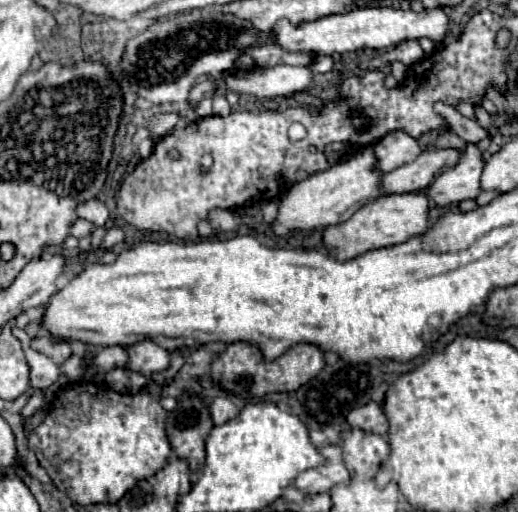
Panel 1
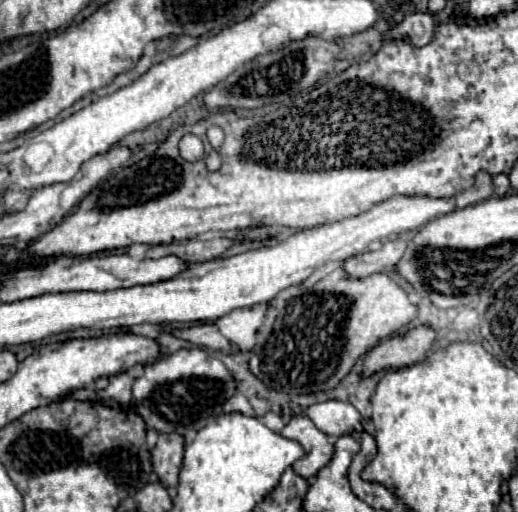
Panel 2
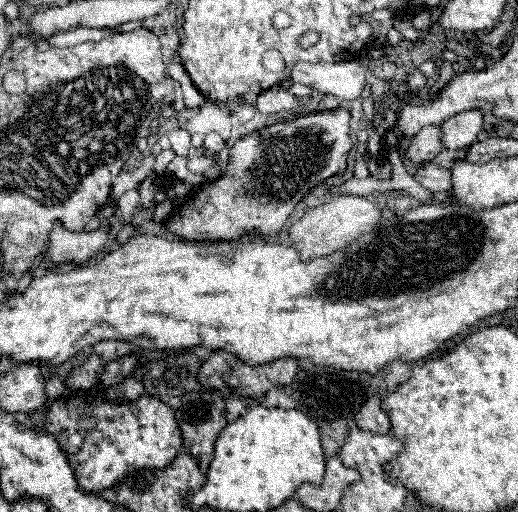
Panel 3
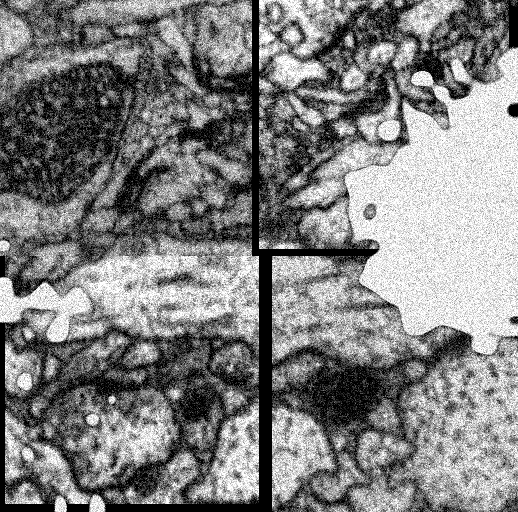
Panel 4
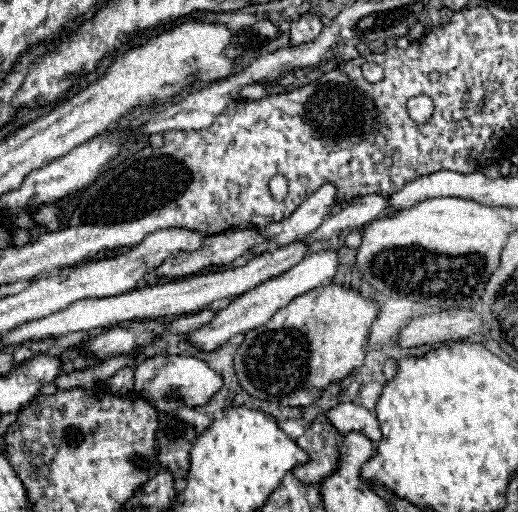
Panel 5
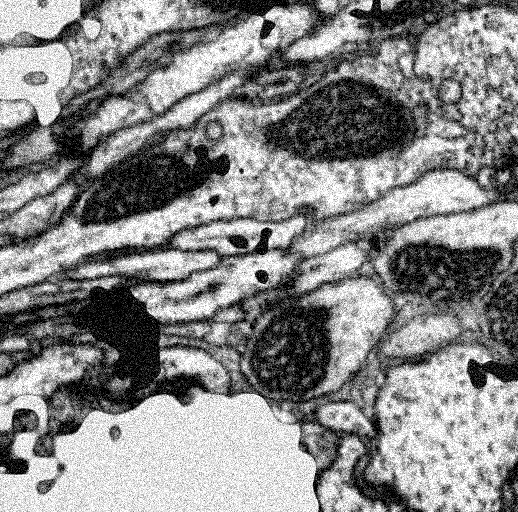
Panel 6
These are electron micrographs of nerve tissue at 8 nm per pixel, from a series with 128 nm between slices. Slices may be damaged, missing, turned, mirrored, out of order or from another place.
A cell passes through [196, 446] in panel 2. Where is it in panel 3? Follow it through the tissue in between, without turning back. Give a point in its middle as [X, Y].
[262, 459]

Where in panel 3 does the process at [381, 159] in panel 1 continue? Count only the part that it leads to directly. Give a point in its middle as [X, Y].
[461, 131]

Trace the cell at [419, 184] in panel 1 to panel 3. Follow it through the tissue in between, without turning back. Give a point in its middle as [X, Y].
[481, 153]

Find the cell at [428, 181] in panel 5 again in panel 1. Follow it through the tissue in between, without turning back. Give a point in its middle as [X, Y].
[462, 183]

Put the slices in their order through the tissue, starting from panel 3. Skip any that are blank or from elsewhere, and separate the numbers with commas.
3, 4, 1, 5, 6, 2

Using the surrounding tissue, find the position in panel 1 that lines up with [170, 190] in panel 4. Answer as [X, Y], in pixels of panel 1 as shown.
[178, 190]

